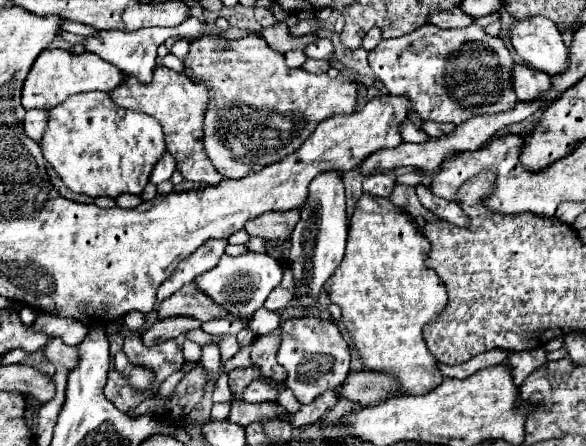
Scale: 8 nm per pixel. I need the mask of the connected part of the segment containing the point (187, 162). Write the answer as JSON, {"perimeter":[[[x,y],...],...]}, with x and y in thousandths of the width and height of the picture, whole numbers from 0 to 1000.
{"perimeter":[[[266,148],[256,188],[239,188],[239,179],[232,179],[229,170],[215,170],[212,188],[191,202],[188,215],[201,238],[253,251],[273,274],[280,291],[283,336],[300,354],[304,381],[311,386],[317,404],[348,408],[358,417],[369,417],[379,408],[379,395],[369,386],[369,377],[362,372],[362,363],[355,359],[348,341],[345,269],[348,269],[348,247],[355,233],[355,202],[345,188],[321,179],[317,166],[297,161],[283,148]]]}

